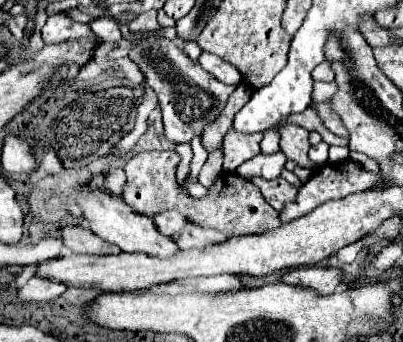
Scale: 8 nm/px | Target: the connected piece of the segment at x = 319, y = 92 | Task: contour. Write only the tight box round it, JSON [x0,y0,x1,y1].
[311,82,335,104]

